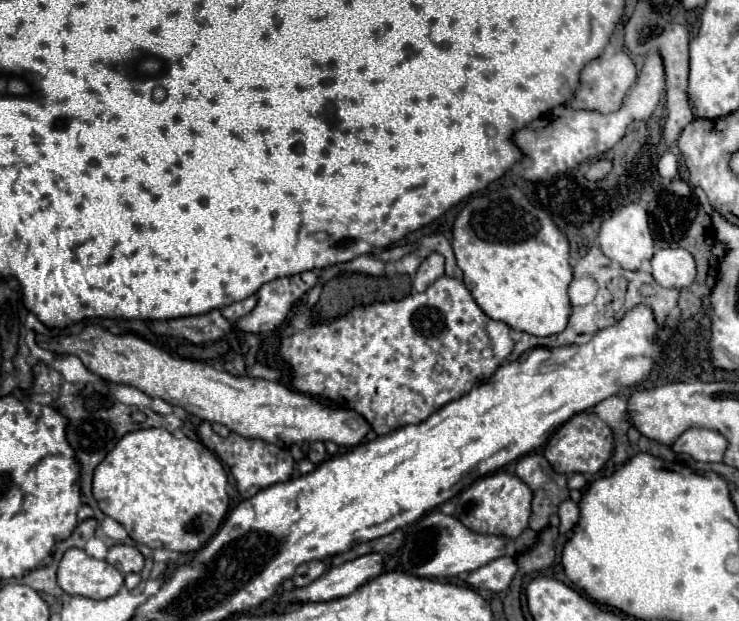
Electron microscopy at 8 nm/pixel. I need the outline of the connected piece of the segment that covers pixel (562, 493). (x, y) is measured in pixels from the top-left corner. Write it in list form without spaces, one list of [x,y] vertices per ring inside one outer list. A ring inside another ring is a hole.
[[[528,454],[520,458],[514,466],[514,474],[528,484],[534,494],[530,528],[540,532],[548,526],[550,514],[554,514],[562,500],[568,498],[566,476],[556,474],[552,466],[540,454]]]

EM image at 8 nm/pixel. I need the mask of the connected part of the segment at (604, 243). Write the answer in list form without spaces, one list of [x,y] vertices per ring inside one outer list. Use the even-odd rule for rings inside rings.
[[[638,204],[624,206],[614,216],[610,216],[608,220],[602,222],[598,242],[600,242],[600,250],[604,252],[604,256],[610,258],[612,262],[618,262],[624,270],[632,270],[632,272],[640,270],[642,262],[650,260],[654,254],[654,240],[652,240],[650,228],[648,228],[646,210],[642,210],[642,206],[638,206]]]

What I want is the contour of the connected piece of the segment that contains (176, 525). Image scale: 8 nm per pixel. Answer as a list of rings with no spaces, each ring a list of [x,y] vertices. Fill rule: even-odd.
[[[164,428],[128,432],[94,470],[94,498],[100,510],[120,522],[130,538],[148,548],[168,548],[176,552],[200,550],[220,528],[228,512],[228,476],[220,460],[198,440],[176,438]]]

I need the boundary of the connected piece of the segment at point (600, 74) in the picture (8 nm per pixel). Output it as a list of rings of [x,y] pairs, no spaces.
[[[618,52],[604,60],[602,58],[592,60],[582,72],[582,80],[584,80],[582,90],[578,90],[576,100],[572,100],[572,106],[578,110],[596,110],[600,114],[610,114],[622,106],[626,92],[636,82],[636,66],[626,52]]]

